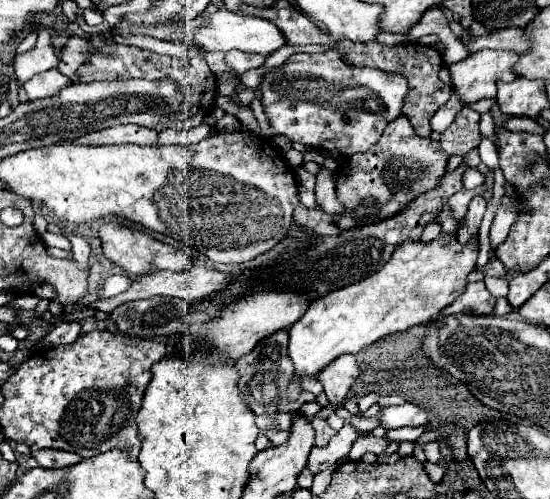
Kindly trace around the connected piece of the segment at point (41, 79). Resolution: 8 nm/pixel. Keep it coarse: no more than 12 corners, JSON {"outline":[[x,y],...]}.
{"outline":[[48,69],[24,83],[28,99],[60,93],[70,79]]}

